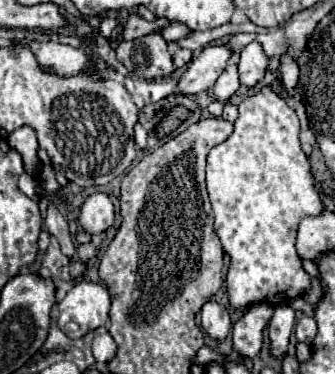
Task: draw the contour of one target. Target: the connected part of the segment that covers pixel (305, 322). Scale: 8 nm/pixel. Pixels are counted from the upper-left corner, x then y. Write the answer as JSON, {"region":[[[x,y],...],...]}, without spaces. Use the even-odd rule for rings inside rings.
{"region":[[[302,315],[298,321],[296,321],[296,327],[294,327],[294,335],[298,341],[310,345],[316,337],[316,321],[308,315]]]}

